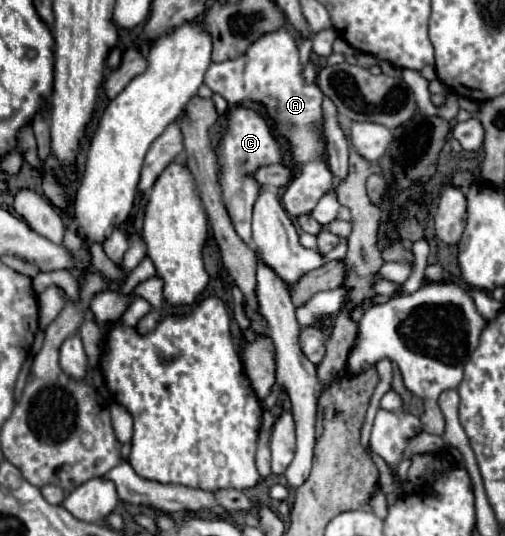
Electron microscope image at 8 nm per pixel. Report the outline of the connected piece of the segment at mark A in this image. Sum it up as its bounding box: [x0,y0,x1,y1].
[204,29,334,215]

